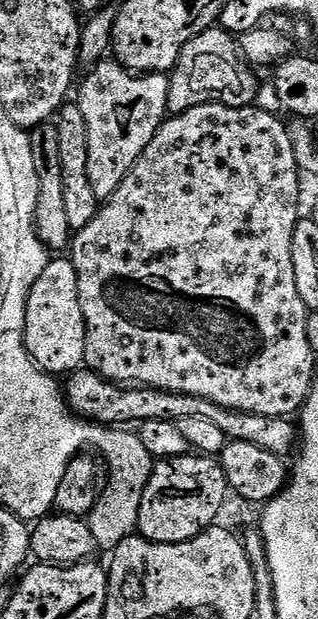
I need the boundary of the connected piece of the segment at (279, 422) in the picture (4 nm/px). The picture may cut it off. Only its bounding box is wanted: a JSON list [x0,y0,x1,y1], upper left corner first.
[62,368,298,456]

